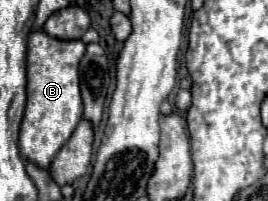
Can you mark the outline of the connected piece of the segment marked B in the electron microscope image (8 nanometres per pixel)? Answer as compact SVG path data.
M41 31L29 33L27 51L27 105L19 131L19 153L25 161L49 167L57 151L67 143L83 117L83 101L79 91L79 61L85 43L79 39L63 41Z

